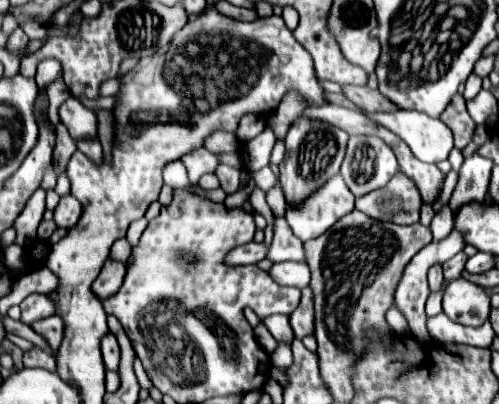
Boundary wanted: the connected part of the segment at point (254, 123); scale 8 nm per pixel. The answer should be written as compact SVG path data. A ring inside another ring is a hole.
M248 114L248 116L244 116L244 118L240 120L240 126L238 126L238 130L236 130L236 138L238 138L240 142L250 142L250 140L252 140L254 136L258 136L262 130L264 130L264 120Z

